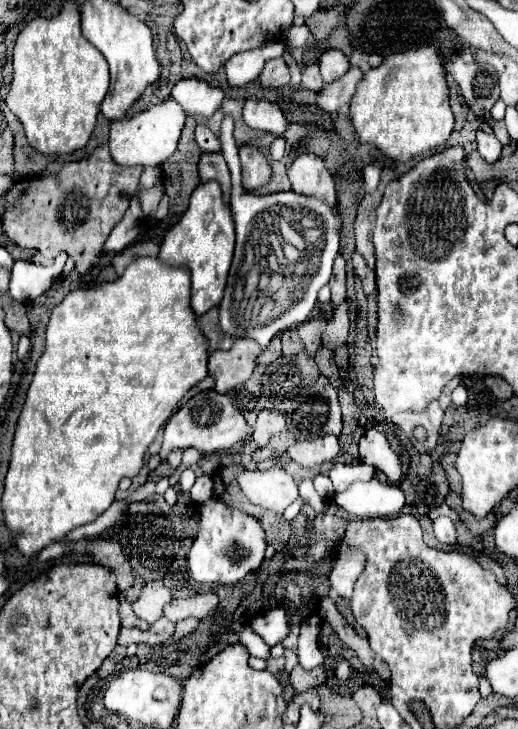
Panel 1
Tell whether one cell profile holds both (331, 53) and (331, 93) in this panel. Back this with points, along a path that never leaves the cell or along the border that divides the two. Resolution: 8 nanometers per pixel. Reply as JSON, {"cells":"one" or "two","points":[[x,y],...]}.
{"cells":"two","points":[[325,83],[339,80],[351,67]]}

